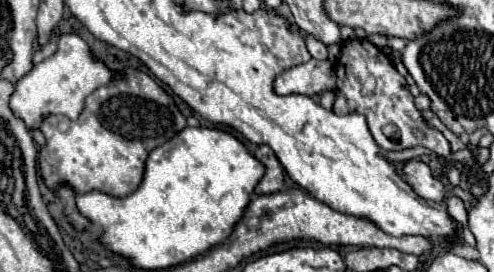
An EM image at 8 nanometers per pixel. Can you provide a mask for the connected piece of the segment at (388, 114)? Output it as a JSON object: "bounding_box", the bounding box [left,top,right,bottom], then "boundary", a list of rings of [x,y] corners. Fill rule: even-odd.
{"bounding_box":[334,39,450,157],"boundary":[[[350,39],[342,43],[342,53],[336,61],[336,73],[338,73],[338,85],[336,85],[336,101],[334,101],[334,113],[346,115],[346,113],[362,113],[368,121],[370,133],[374,141],[384,151],[402,151],[406,147],[422,145],[436,153],[438,157],[450,155],[450,143],[446,137],[430,125],[422,113],[414,105],[412,93],[406,89],[406,79],[396,71],[390,57],[372,45],[366,39]],[[368,77],[376,79],[376,87],[370,93],[362,93],[362,85]]]}

